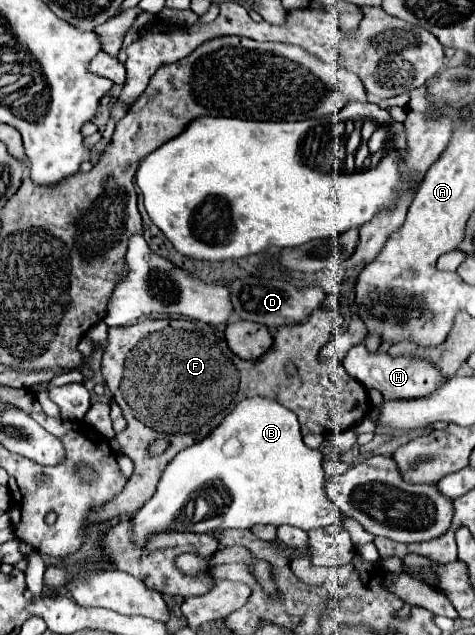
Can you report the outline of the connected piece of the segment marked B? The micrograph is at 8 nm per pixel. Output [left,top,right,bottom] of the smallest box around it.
[132,397,346,547]

